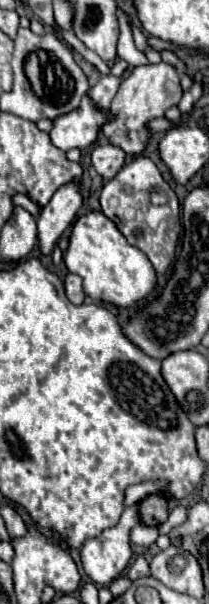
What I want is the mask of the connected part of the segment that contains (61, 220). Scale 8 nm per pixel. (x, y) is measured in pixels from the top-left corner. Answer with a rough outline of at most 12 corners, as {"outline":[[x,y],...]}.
{"outline":[[81,180],[65,182],[41,208],[39,246],[51,254],[83,204]]}

